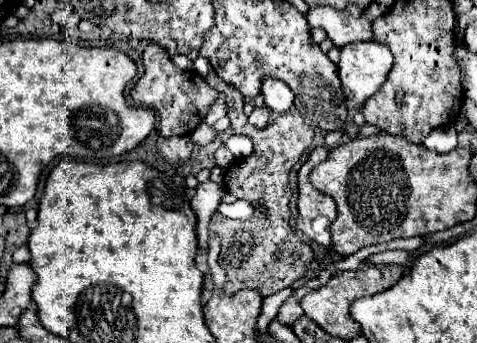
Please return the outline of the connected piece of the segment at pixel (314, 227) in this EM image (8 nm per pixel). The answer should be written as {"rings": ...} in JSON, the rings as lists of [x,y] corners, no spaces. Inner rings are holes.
{"rings":[[[317,146],[309,160],[299,170],[299,216],[297,216],[297,228],[307,234],[311,240],[323,244],[325,248],[331,248],[331,224],[337,216],[337,206],[331,196],[319,192],[311,180],[311,170],[321,164],[327,158],[329,150],[323,146]]]}

